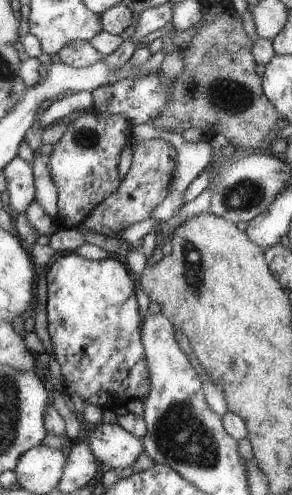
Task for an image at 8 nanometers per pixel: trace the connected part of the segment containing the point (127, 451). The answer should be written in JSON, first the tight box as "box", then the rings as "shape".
{"box":[85,422,142,471],"shape":[[[99,422],[85,431],[91,454],[99,462],[111,466],[116,471],[131,466],[141,451],[142,439],[131,436],[130,432],[117,423]]]}

